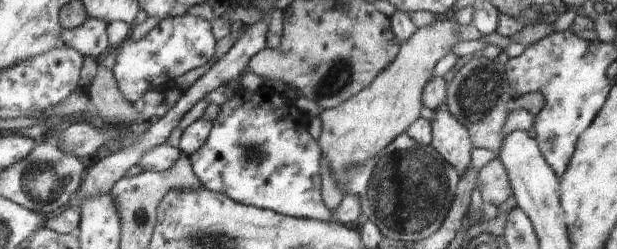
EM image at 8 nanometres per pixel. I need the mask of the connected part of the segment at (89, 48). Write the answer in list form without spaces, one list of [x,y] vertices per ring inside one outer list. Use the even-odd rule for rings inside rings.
[[[88,17],[82,26],[62,29],[62,44],[77,50],[82,56],[101,59],[110,50],[107,23],[95,17]]]

